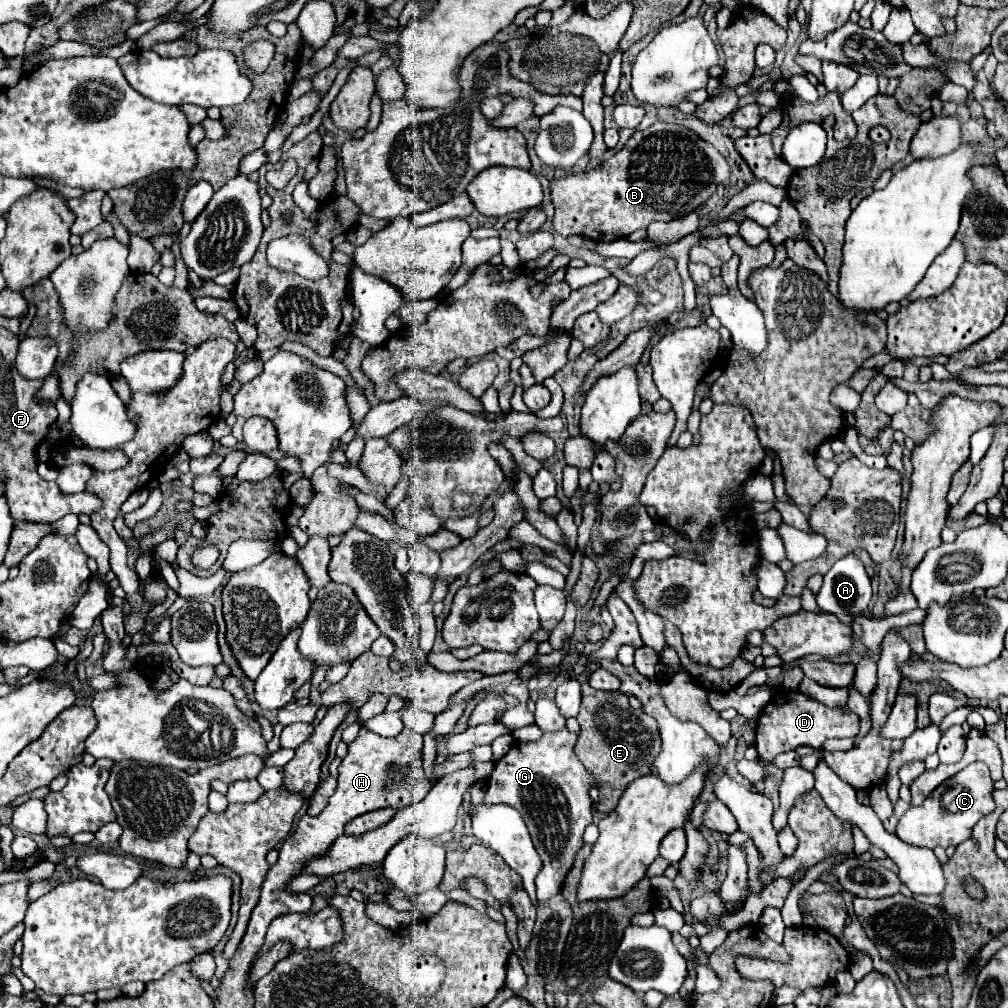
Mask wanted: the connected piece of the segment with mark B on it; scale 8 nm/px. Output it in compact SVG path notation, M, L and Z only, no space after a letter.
M656 121L644 131L634 131L624 149L604 161L600 167L552 181L550 191L556 207L552 225L554 231L562 237L582 235L590 241L610 243L638 229L646 229L652 221L672 221L676 217L684 217L684 213L690 213L692 209L702 207L716 193L718 185L722 185L728 177L730 163L714 149L714 145L684 125Z

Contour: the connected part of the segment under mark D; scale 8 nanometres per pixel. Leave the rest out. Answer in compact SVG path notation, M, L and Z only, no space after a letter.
M776 691L770 703L764 707L756 721L756 751L758 757L766 763L772 763L778 753L796 749L800 745L812 745L820 749L828 739L840 737L856 737L860 727L860 719L854 713L844 713L840 709L832 709L822 705L820 701L800 693L800 691Z

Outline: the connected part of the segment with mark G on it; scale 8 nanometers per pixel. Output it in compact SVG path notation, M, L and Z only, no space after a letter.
M564 727L556 733L544 733L538 741L516 741L496 763L484 797L488 803L506 803L520 811L534 847L544 861L544 867L536 877L538 901L544 905L560 893L564 877L572 869L578 849L584 845L582 833L586 825L592 823L590 787L600 785L594 775L576 759L576 739L578 733L572 733L568 727Z

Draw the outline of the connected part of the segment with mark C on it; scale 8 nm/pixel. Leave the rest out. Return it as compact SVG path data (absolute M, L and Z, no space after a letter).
M972 763L968 765L968 769L956 773L946 783L942 783L938 791L932 793L920 807L912 805L900 817L896 825L896 835L908 845L928 847L928 849L934 849L936 845L942 845L944 849L950 845L960 845L972 835L972 827L976 825L976 821L994 809L990 795L992 791L994 783L990 779L988 767L984 763Z

